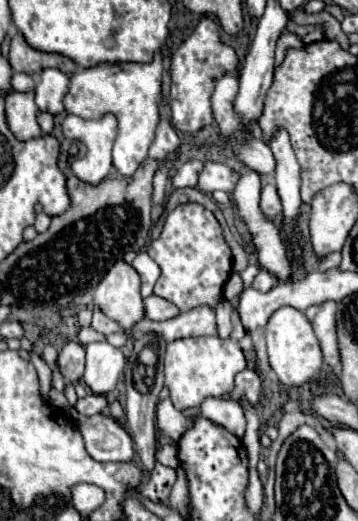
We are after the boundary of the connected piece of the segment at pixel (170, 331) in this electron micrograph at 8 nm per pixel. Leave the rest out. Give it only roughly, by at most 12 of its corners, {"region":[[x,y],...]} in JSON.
{"region":[[212,307],[168,321],[142,319],[132,331],[156,331],[166,341],[216,335]]}

